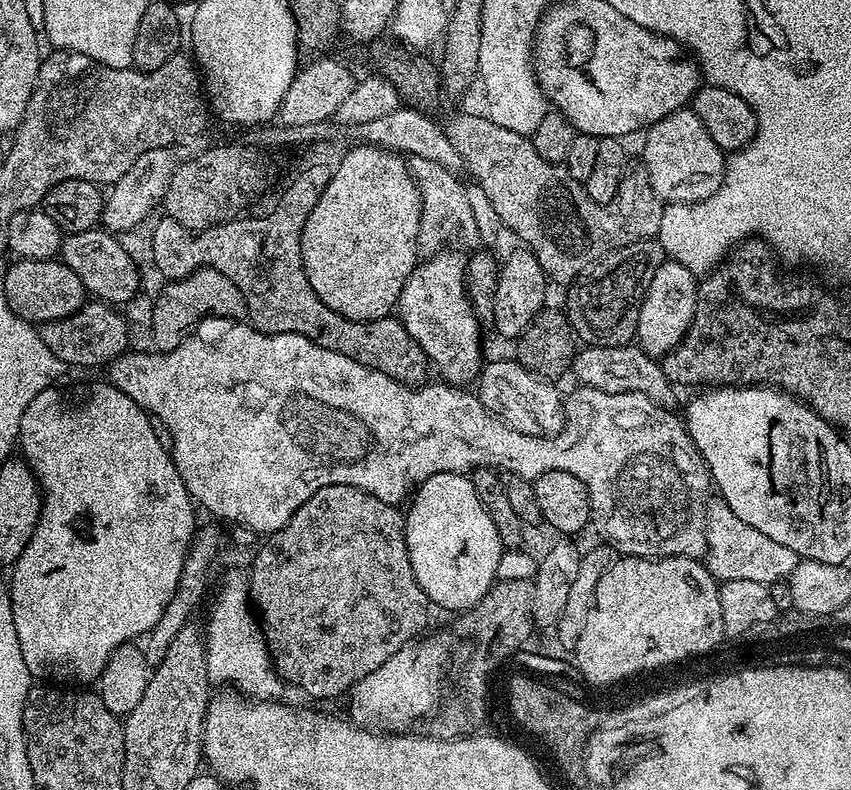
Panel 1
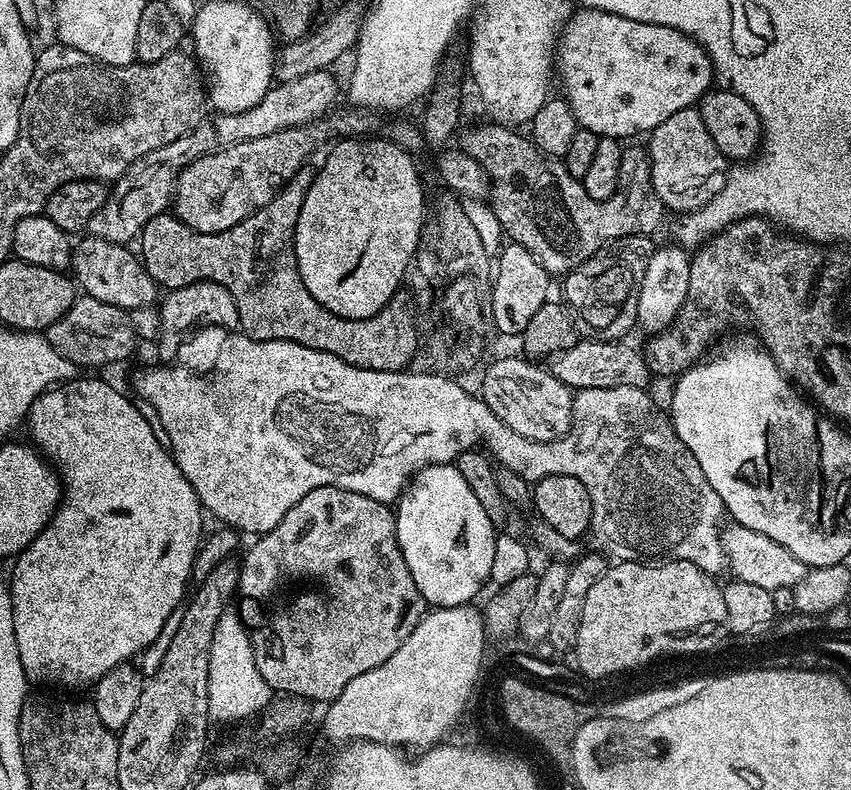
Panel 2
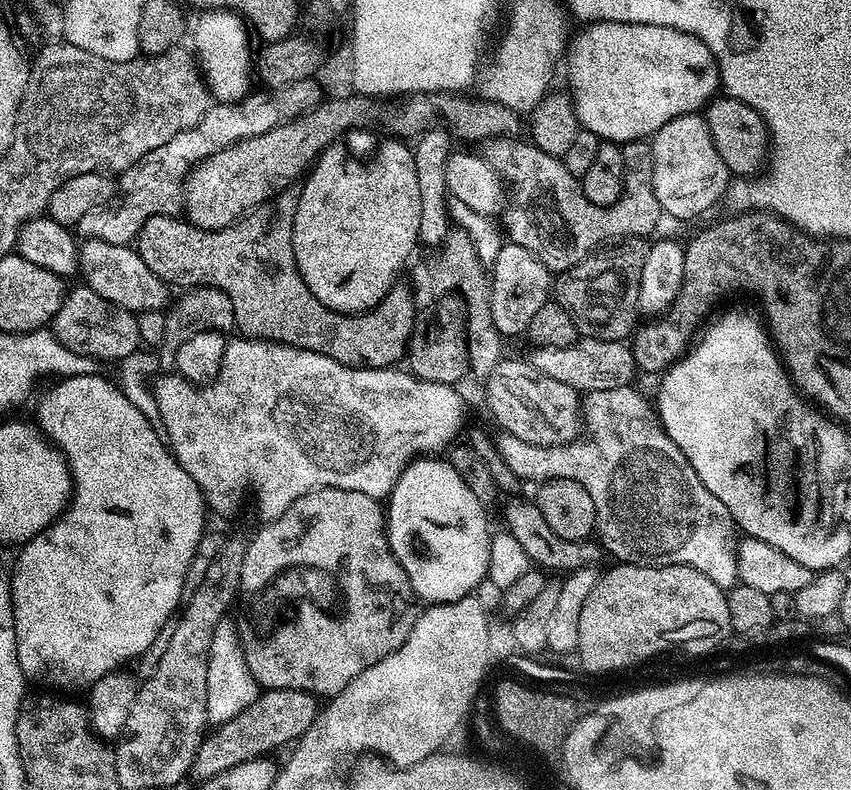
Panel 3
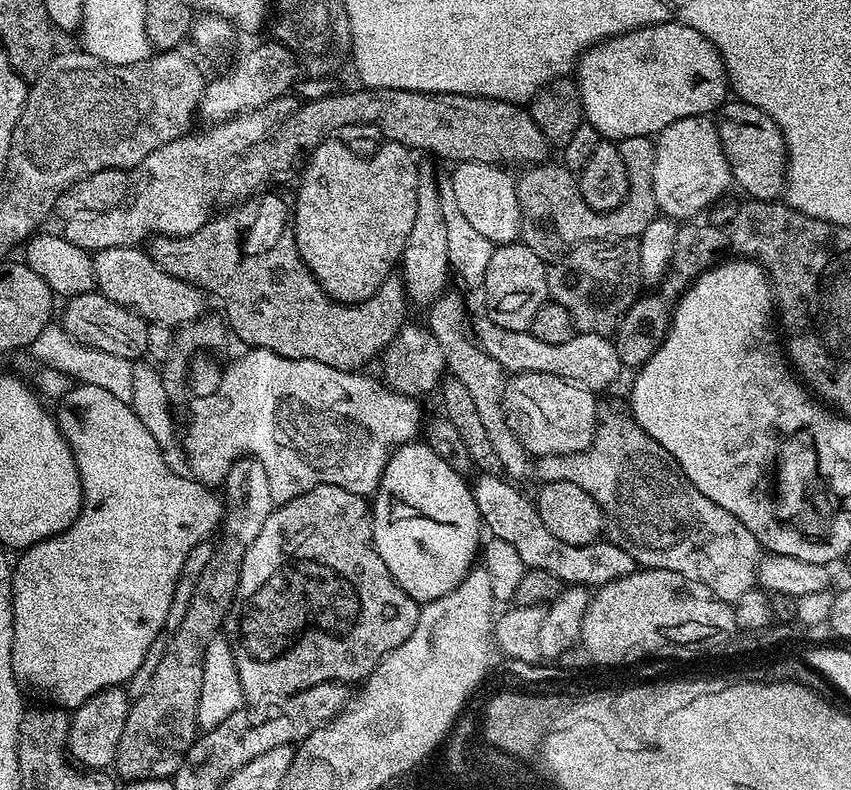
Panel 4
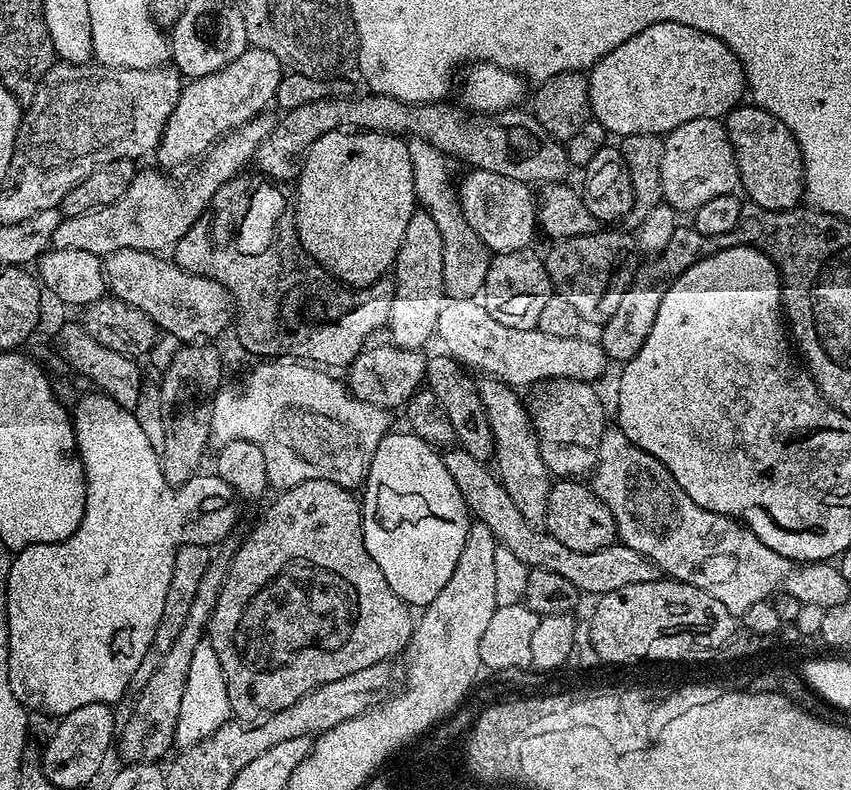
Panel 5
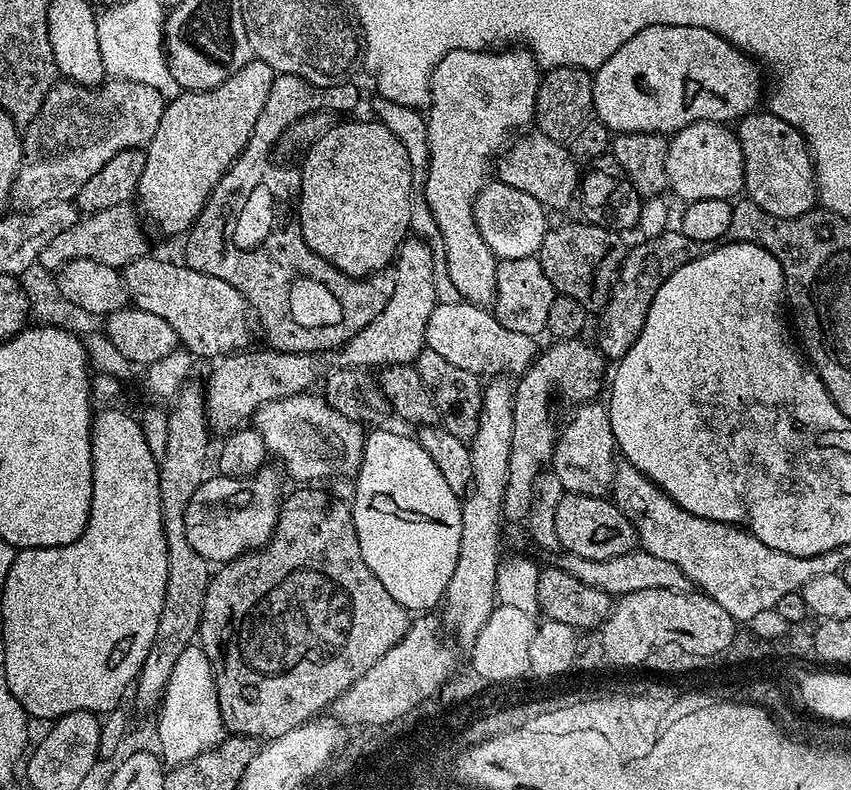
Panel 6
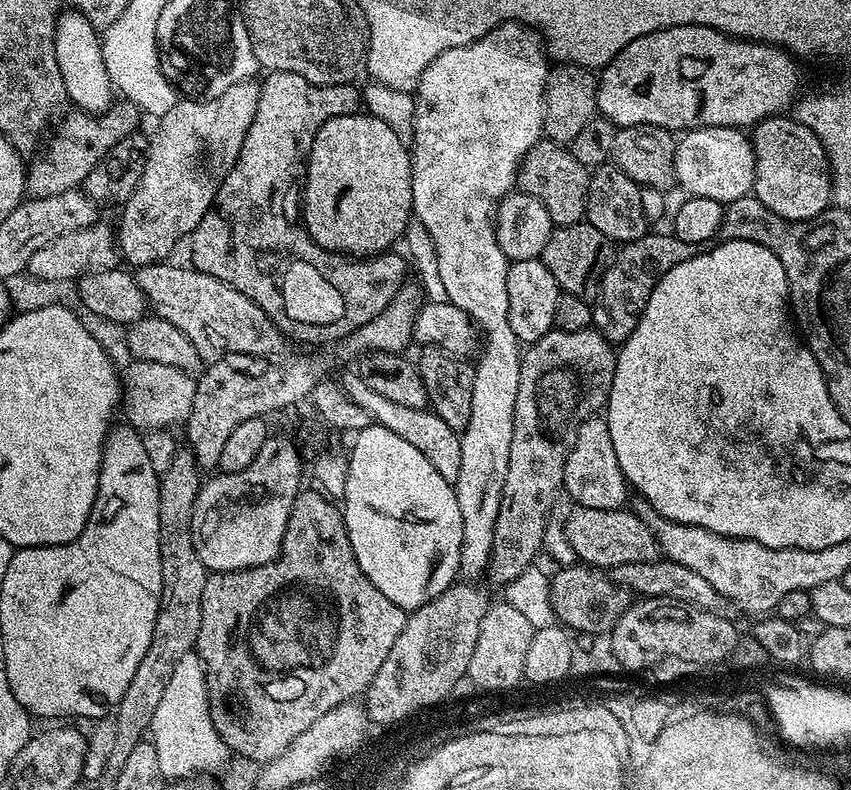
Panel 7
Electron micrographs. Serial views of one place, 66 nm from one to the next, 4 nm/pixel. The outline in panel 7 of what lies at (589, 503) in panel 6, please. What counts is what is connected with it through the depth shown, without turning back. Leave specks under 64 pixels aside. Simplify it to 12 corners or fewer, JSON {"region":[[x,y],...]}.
{"region":[[576,506],[565,520],[577,561],[597,570],[658,556],[632,510]]}

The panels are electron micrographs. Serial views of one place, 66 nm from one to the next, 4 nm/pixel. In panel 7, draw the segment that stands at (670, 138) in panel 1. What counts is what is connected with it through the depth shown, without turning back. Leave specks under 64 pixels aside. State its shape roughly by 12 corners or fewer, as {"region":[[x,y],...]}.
{"region":[[738,128],[676,141],[677,185],[726,206],[752,192],[752,141]]}

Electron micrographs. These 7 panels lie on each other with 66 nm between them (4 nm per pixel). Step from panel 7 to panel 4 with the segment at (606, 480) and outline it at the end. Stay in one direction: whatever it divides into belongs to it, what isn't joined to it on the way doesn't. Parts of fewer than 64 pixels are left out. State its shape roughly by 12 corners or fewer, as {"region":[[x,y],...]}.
{"region":[[554,374],[507,381],[508,424],[533,457],[594,442],[597,393]]}

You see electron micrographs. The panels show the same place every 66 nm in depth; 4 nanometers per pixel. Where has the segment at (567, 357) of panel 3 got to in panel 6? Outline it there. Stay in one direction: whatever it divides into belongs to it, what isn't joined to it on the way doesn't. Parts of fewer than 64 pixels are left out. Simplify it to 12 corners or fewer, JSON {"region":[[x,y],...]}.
{"region":[[437,303],[424,343],[481,378],[522,374],[533,337],[487,307]]}

